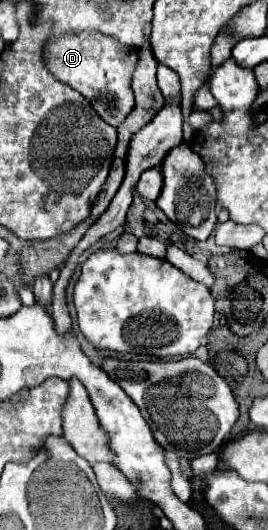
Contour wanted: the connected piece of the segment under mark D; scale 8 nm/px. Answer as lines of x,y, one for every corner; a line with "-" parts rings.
85,30
77,34
59,34
59,38
51,38
47,42
47,58
45,66
47,70
61,82
69,84
77,92
81,92
95,112
111,126
119,126
127,114
133,110
133,90
131,90
131,78
139,62
139,50
121,46
115,38
109,38
107,34

